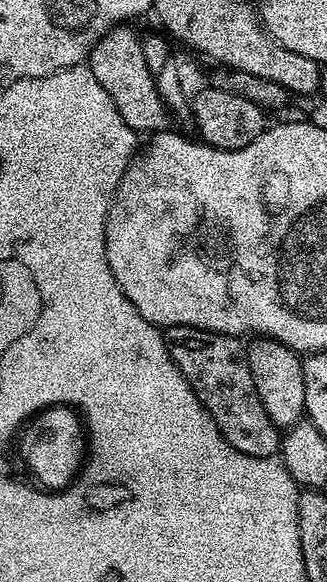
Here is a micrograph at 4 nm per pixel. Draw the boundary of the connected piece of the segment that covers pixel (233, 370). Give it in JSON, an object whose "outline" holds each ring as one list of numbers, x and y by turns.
{"outline":[[187,325,169,326,164,336,175,367,182,372,184,379,192,387,194,396,200,399,200,403,212,415,212,419,218,424,218,430,225,435,227,443,244,455,275,456,280,449,280,430,268,419,268,411,264,411,264,403,260,403,260,395,256,395,256,383,252,383,252,371,246,358,246,345,239,338,229,337,227,333]]}

